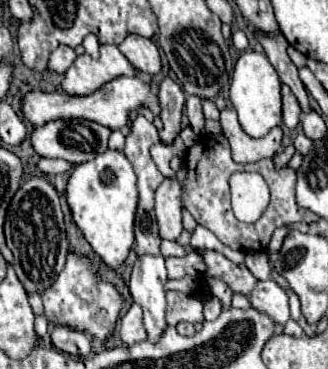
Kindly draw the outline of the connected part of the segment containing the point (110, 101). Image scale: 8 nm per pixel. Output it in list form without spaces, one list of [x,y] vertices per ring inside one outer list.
[[[141,75],[117,77],[105,83],[103,87],[99,87],[97,91],[93,91],[91,95],[83,95],[83,97],[71,97],[63,91],[53,91],[53,93],[29,91],[23,99],[23,113],[35,127],[41,127],[53,119],[87,119],[105,125],[111,131],[117,131],[123,125],[127,125],[129,113],[139,109],[149,109],[155,117],[159,115],[159,97],[157,93],[151,91],[151,83],[145,81]]]

